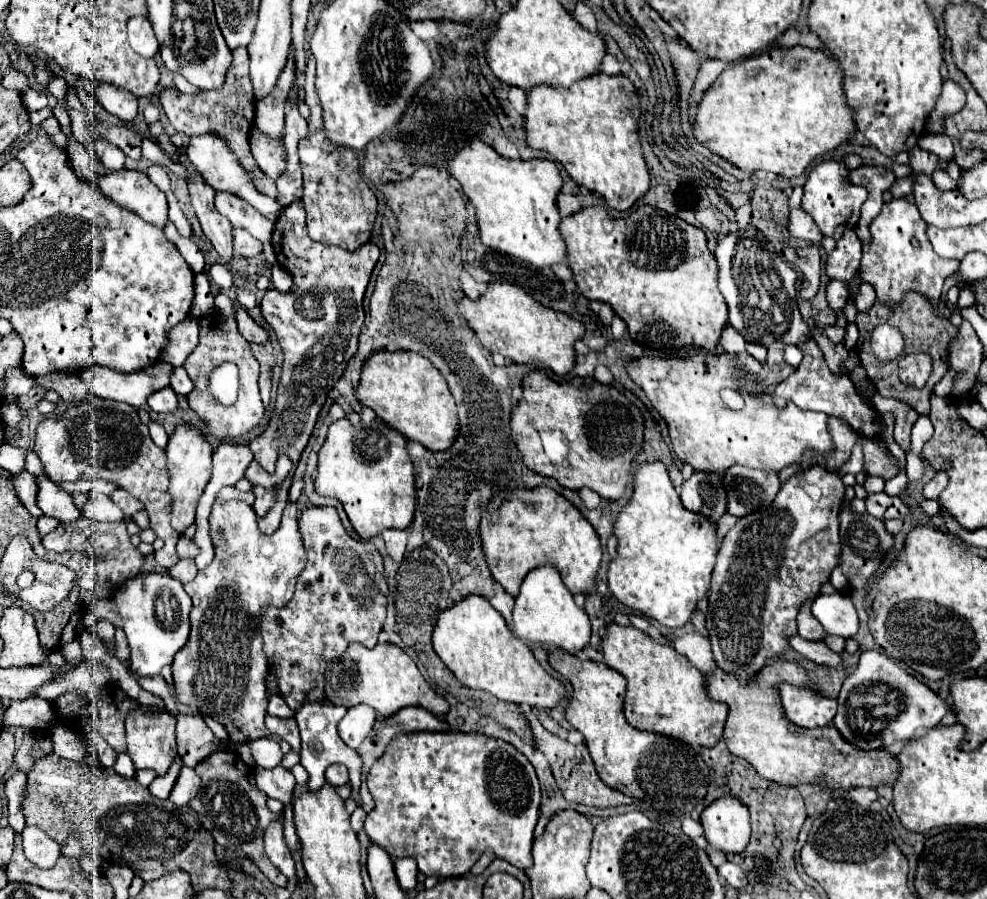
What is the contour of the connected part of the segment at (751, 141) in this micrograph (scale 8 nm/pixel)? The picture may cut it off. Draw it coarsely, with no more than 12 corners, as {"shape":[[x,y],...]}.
{"shape":[[767,49],[705,91],[693,137],[801,175],[855,131],[823,51]]}

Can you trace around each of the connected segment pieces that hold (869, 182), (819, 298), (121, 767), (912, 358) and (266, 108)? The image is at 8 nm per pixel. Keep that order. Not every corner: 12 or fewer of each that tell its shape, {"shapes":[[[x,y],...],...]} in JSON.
{"shapes":[[[863,165],[851,183],[869,189],[855,233],[869,241],[869,223],[879,215],[883,193],[895,181],[891,167]],[[823,273],[819,293],[811,301],[799,301],[803,321],[817,343],[825,329],[835,325],[835,313],[825,301],[831,279]],[[119,753],[115,769],[119,775],[135,777],[133,761],[129,755]],[[927,353],[899,359],[899,377],[921,389],[933,371]],[[291,53],[275,89],[255,105],[255,125],[281,139],[283,109],[295,83]]]}

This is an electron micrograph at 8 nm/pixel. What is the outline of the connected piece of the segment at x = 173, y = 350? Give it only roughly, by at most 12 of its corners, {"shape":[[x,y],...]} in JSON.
{"shape":[[193,317],[181,321],[167,337],[159,361],[183,365],[199,341]]}

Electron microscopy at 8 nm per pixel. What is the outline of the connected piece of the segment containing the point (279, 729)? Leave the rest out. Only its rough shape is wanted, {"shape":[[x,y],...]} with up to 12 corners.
{"shape":[[265,717],[265,725],[299,753],[301,739],[295,719]]}

